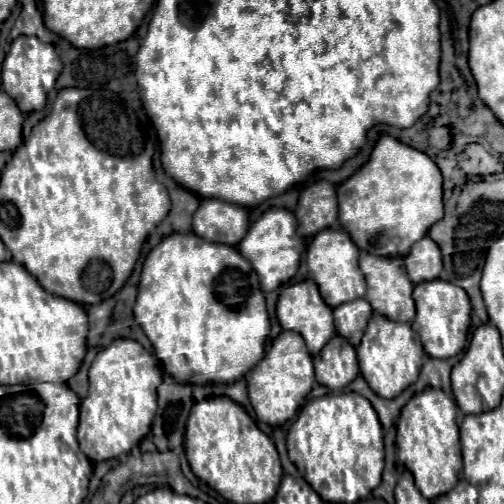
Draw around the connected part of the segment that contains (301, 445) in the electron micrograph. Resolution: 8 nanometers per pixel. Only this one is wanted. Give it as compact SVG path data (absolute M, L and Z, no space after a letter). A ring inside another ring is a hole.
M328 393L308 401L288 429L286 447L290 461L326 503L366 499L382 479L382 427L374 407L362 395Z

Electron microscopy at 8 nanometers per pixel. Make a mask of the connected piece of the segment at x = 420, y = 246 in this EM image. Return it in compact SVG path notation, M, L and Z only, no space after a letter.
M426 235L424 239L416 241L410 253L404 257L404 265L412 283L432 281L442 271L442 255L440 247Z

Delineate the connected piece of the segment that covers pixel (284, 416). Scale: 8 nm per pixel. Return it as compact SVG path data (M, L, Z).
M282 331L272 341L272 347L264 355L264 359L246 375L246 381L250 403L258 421L268 425L282 425L292 419L302 407L306 393L312 389L314 383L312 357L306 349L302 335L296 335L296 331Z

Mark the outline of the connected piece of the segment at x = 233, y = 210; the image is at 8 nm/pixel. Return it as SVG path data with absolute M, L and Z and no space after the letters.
M202 199L192 219L192 231L202 239L238 245L248 229L248 209L220 199Z

